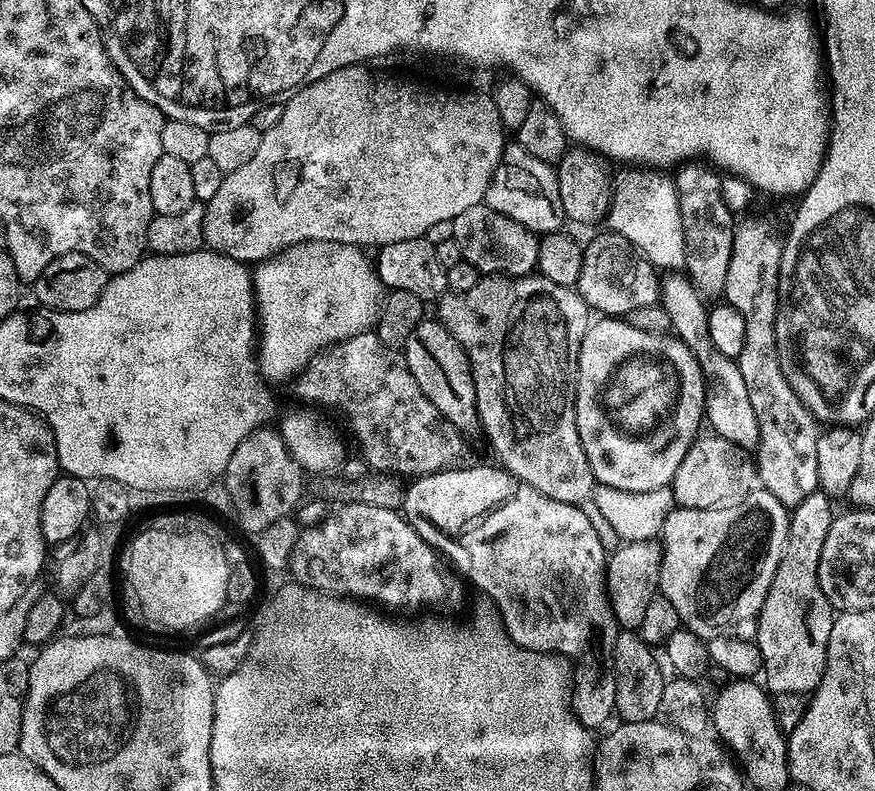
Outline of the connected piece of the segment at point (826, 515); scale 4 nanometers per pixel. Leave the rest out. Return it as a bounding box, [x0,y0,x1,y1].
[755,490,834,693]

